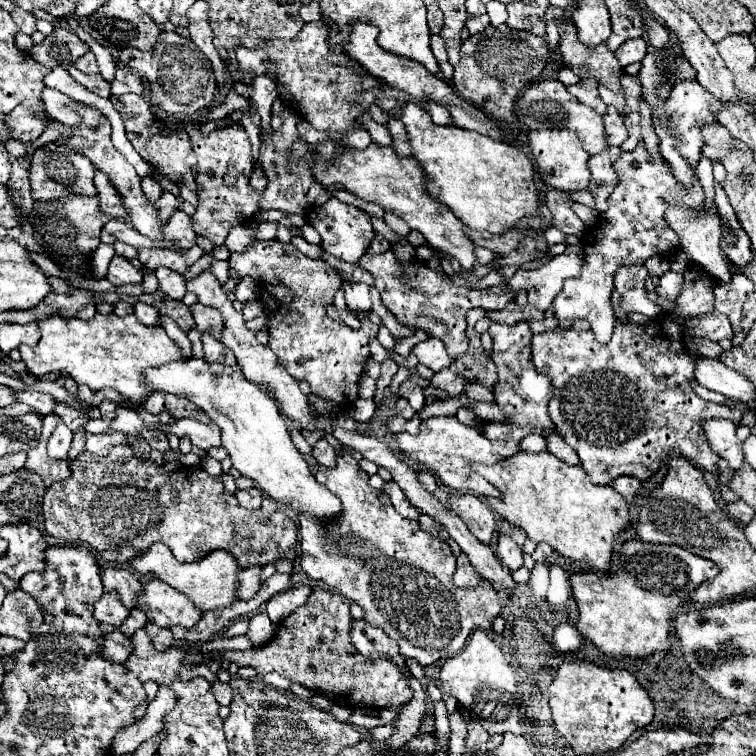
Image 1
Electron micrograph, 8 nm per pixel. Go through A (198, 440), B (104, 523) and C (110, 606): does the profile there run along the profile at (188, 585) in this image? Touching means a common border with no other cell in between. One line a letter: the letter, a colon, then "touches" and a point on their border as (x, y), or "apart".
A: apart
B: touches (190, 561)
C: apart

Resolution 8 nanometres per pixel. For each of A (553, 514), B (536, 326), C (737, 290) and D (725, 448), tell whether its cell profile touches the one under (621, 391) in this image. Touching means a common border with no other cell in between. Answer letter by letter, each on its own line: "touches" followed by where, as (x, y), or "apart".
A: touches (590, 479)
B: touches (544, 331)
C: touches (713, 295)
D: touches (707, 438)

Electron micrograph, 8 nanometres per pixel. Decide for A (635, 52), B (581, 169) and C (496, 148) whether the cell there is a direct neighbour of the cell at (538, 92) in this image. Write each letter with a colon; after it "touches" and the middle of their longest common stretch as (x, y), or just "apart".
A: apart
B: touches (568, 130)
C: apart

